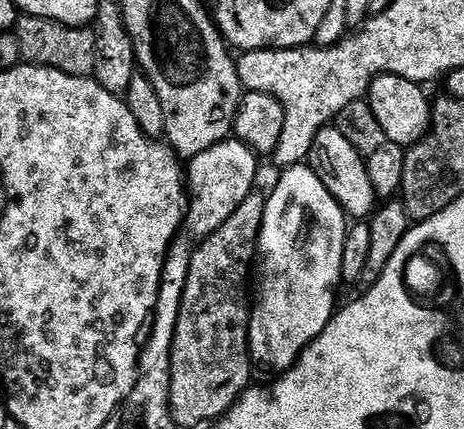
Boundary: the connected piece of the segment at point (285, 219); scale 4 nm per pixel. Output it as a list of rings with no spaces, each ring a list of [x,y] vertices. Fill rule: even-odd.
[[[308,164],[290,166],[265,199],[265,215],[259,243],[261,279],[255,282],[255,301],[249,316],[249,357],[262,362],[276,372],[284,372],[301,357],[301,353],[321,335],[335,313],[333,301],[337,285],[342,285],[343,244],[347,229],[347,215],[340,204],[327,192],[323,180],[315,176]]]

